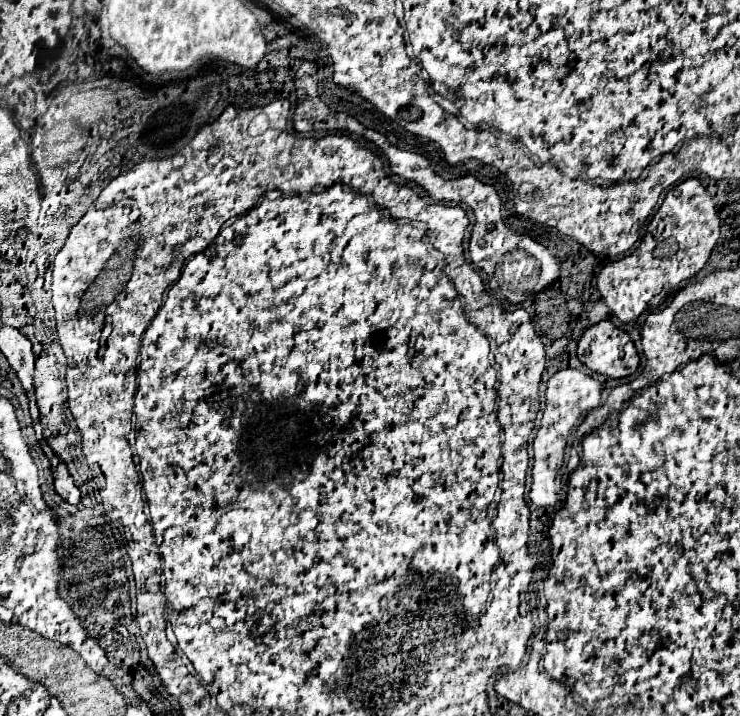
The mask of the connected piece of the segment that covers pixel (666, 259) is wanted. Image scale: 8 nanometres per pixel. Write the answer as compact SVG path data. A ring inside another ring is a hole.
M689 177L671 187L649 221L641 245L633 253L607 263L599 271L597 289L611 313L617 315L619 321L629 323L637 319L649 307L649 301L663 289L675 289L681 281L697 275L719 239L719 229L721 219L717 207L699 179Z

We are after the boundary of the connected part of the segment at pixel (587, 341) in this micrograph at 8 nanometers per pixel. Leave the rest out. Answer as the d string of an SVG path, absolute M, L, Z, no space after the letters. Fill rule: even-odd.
M607 319L591 325L581 335L577 357L591 371L613 379L633 375L639 367L639 355L631 337Z

